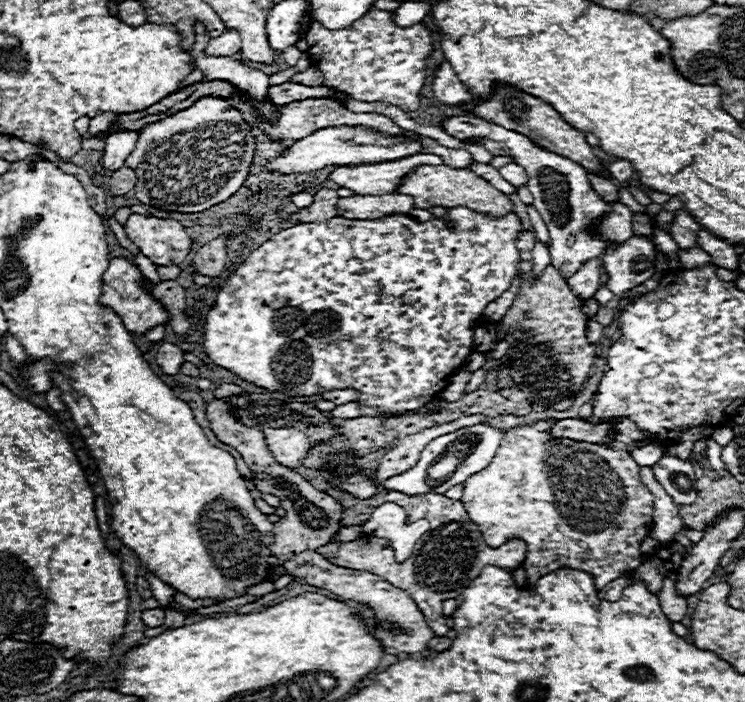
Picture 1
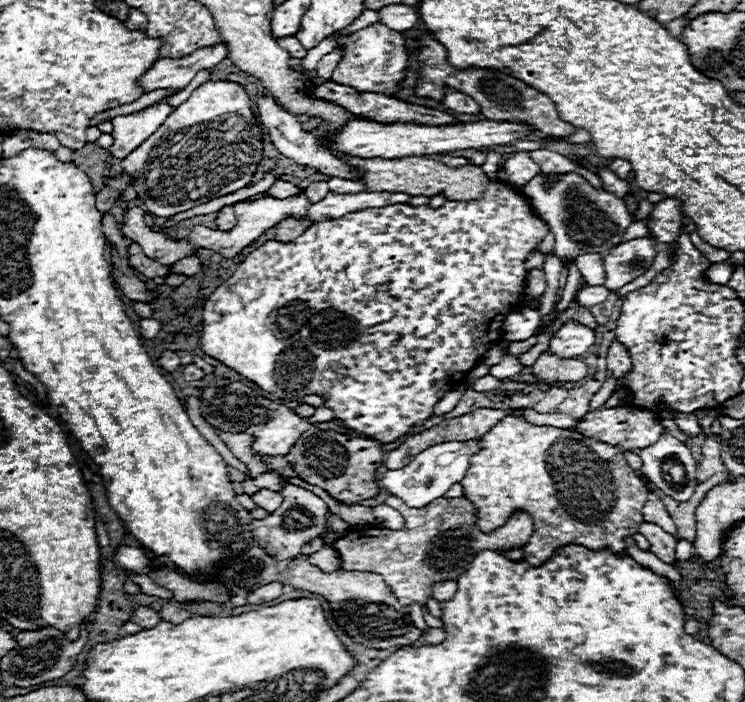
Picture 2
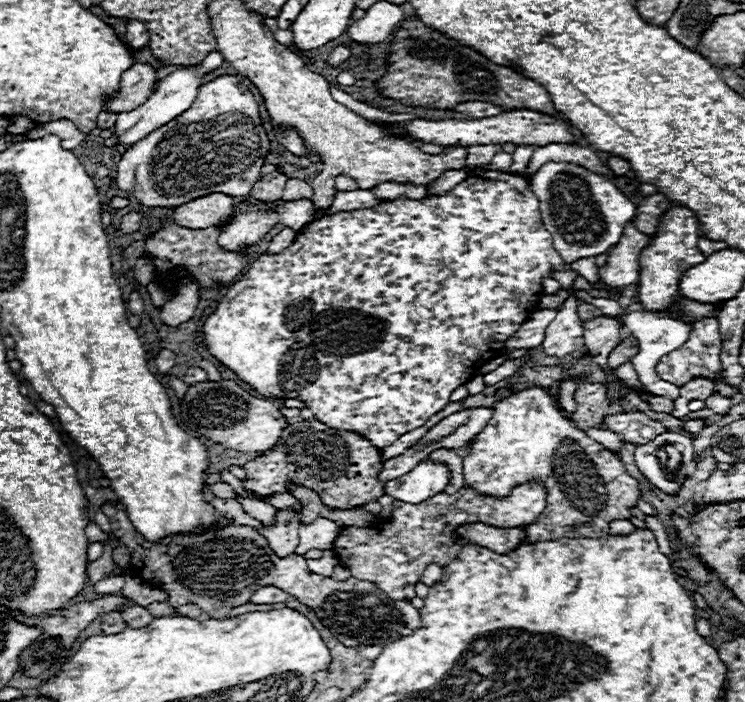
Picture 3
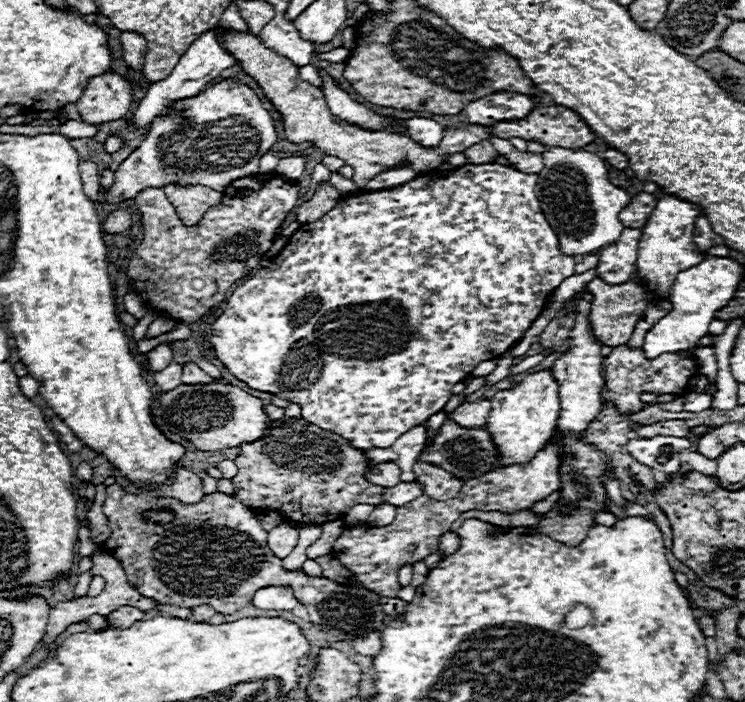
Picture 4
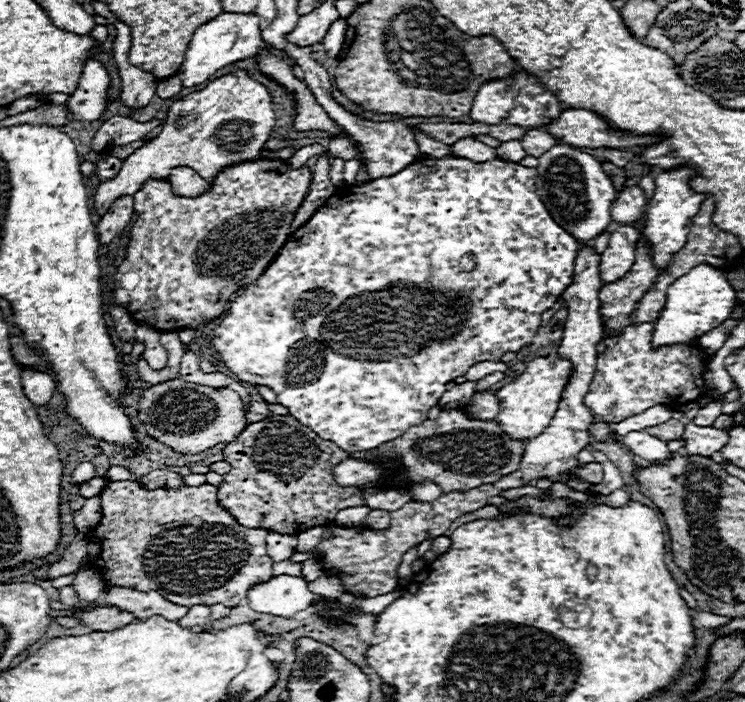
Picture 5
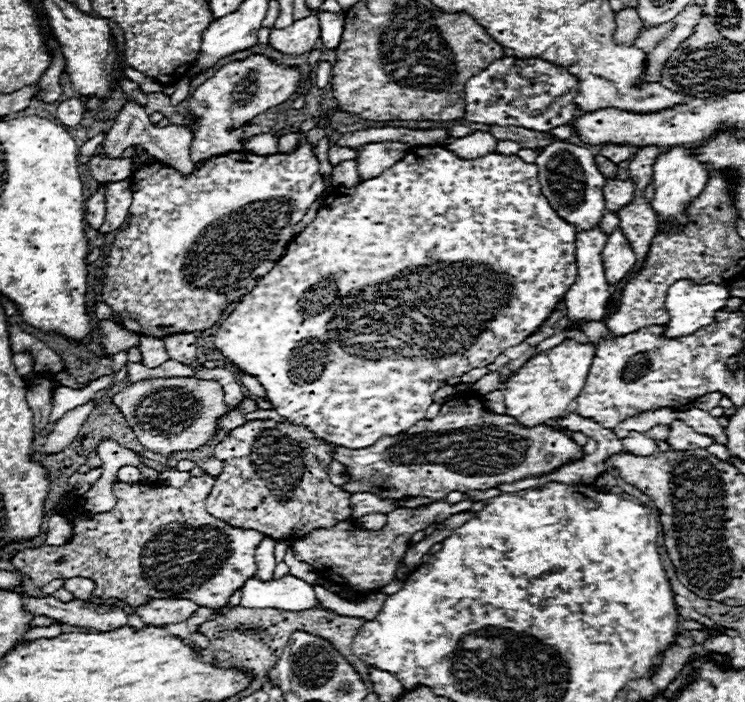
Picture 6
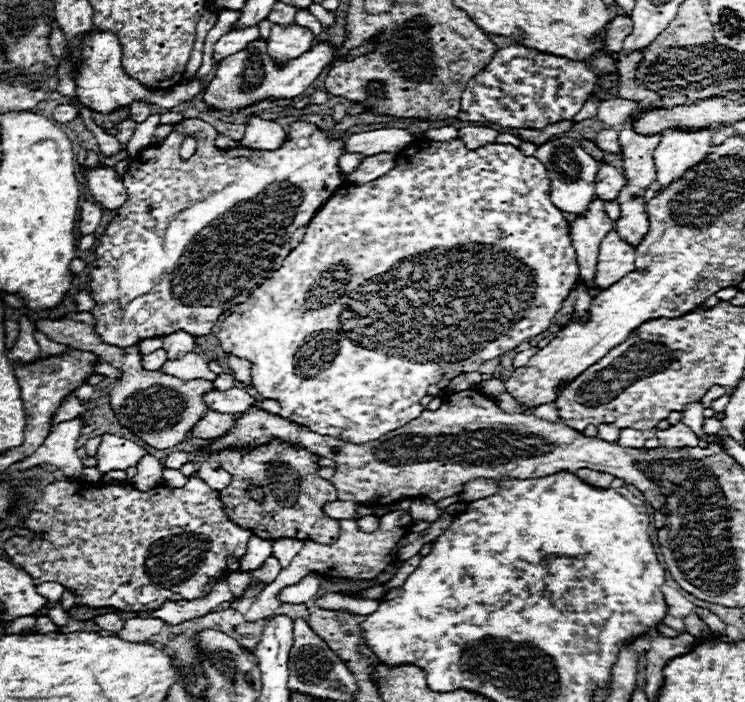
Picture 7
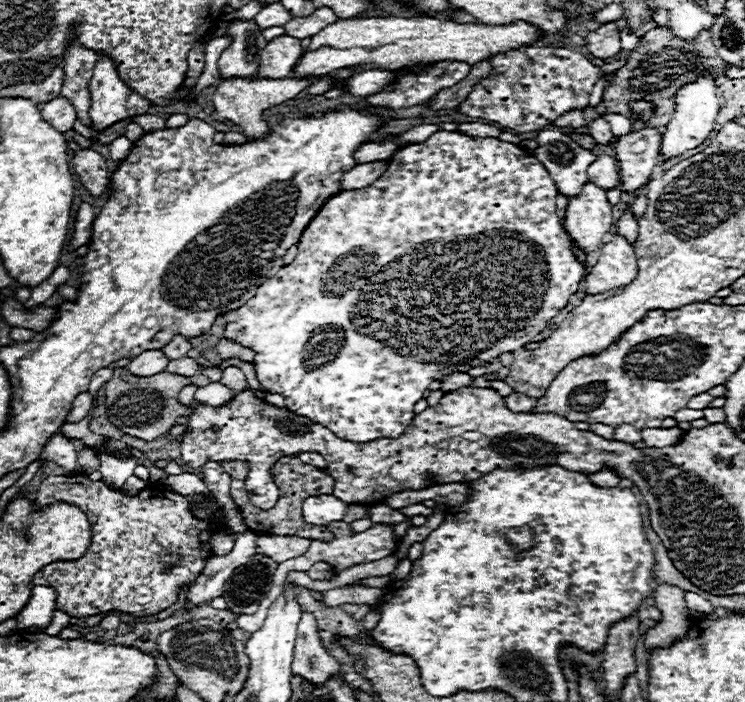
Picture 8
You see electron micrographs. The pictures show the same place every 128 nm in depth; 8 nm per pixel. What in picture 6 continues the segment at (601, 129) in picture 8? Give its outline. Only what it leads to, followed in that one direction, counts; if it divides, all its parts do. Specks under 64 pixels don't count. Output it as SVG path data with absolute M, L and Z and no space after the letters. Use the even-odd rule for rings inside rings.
M604 144L600 154L602 154L604 158L608 158L610 162L620 164L620 162L630 160L630 156L634 154L634 148L632 148L632 146L620 146L620 144Z

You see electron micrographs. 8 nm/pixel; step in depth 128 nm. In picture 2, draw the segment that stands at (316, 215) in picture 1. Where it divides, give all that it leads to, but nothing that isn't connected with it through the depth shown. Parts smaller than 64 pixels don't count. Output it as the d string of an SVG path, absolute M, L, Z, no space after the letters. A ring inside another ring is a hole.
M314 182L314 184L310 184L304 190L304 194L308 196L308 202L320 202L328 192L330 190L328 190L328 184L326 182ZM286 216L284 220L280 220L276 224L276 240L280 242L290 242L294 240L296 236L300 236L306 228L310 228L310 220L306 218L292 218L292 216Z

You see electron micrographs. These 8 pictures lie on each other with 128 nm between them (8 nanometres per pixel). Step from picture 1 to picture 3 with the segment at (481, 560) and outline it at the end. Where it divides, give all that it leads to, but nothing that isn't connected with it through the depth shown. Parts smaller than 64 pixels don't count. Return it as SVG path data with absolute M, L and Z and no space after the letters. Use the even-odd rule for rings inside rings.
M522 484L504 500L480 496L466 486L456 494L432 496L432 500L424 500L424 504L404 504L394 500L392 516L376 528L342 528L334 540L334 552L354 578L378 584L378 588L392 600L404 600L404 586L416 586L428 564L444 568L466 546L466 542L460 542L456 536L458 526L480 522L494 528L524 528L536 522L544 504L546 492L540 484Z

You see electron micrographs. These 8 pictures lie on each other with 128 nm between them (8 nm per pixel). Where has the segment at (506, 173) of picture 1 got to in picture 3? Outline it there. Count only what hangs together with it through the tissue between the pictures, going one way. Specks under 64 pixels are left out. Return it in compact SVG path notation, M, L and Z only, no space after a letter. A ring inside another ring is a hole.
M518 146L514 152L512 152L512 166L508 168L510 174L520 174L520 176L526 176L526 168L532 160L532 148L530 146Z

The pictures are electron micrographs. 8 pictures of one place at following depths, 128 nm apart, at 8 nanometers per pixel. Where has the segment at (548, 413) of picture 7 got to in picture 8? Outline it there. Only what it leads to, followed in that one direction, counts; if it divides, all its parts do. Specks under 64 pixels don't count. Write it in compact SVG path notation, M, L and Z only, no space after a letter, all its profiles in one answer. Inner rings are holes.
M512 392L510 396L506 396L506 408L512 412L532 412L534 406L536 406L536 400L532 400L524 394Z

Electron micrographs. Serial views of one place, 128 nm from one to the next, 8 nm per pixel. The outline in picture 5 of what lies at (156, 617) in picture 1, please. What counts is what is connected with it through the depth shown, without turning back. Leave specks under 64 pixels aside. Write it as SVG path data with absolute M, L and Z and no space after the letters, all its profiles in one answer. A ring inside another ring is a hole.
M98 606L94 610L82 612L78 616L86 628L90 630L118 630L130 622L134 622L134 614L120 610L116 606Z

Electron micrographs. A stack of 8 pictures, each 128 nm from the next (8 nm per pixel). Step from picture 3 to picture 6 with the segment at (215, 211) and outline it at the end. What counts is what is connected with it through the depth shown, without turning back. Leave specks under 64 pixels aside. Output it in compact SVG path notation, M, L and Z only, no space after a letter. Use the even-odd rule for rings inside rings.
M126 100L124 108L120 110L120 114L116 118L116 124L104 136L102 148L108 158L120 158L128 146L142 146L148 154L152 154L154 158L158 158L164 164L170 164L176 172L182 172L182 176L186 178L194 172L194 162L190 160L190 142L192 142L192 132L185 125L168 125L166 128L156 128L156 126L152 126L144 106L140 106L138 102Z

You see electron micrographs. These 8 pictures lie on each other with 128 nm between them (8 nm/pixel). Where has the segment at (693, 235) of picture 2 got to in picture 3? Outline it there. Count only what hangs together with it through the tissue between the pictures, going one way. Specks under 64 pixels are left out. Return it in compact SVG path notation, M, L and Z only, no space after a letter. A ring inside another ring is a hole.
M700 236L700 240L698 240L698 248L700 248L700 252L704 252L704 256L710 256L714 254L714 252L718 252L719 250L727 248L727 244L724 242L718 242L718 244L714 244L712 240L708 240L708 238L702 238Z

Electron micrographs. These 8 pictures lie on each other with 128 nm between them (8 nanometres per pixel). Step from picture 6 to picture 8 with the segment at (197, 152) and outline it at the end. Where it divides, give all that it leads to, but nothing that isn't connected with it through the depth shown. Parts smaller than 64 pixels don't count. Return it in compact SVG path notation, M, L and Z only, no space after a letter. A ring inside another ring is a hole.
M348 18L338 20L322 32L314 34L304 56L298 60L294 78L318 78L340 68L350 66L376 66L384 70L396 70L416 62L438 62L458 60L476 64L482 58L490 58L496 52L518 48L538 40L540 30L516 22L508 26L486 26L486 24L460 24L438 18ZM254 20L234 22L228 34L234 36L234 42L230 48L222 52L218 60L218 70L222 80L228 80L228 78L258 80L260 52L264 50L268 40L262 36Z

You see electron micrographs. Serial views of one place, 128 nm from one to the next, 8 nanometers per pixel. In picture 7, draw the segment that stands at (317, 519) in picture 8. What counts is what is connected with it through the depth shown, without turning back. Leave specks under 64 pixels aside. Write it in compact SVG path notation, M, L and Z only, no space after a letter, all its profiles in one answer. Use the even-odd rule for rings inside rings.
M336 500L336 502L328 502L324 506L324 512L328 516L334 516L336 520L346 520L346 518L354 518L356 516L356 508L358 506L360 506L358 502L340 502L340 500Z

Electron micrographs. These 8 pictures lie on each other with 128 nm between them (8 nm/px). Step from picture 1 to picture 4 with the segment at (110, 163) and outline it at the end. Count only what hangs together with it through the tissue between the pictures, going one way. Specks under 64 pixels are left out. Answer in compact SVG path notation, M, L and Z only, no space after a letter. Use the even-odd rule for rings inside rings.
M214 30L206 32L204 36L200 36L200 40L196 40L196 44L192 44L192 48L188 48L188 52L180 58L180 62L176 64L176 68L174 68L174 72L170 76L166 76L164 80L154 82L148 88L148 92L140 100L138 108L134 110L134 116L128 120L128 124L134 124L136 128L144 128L144 126L152 124L152 120L156 116L166 116L172 110L174 102L178 102L182 98L198 96L202 92L204 84L208 84L212 78L220 76L222 70L226 70L226 68L230 68L234 64L236 64L236 60L226 50L222 50L222 46L216 40Z

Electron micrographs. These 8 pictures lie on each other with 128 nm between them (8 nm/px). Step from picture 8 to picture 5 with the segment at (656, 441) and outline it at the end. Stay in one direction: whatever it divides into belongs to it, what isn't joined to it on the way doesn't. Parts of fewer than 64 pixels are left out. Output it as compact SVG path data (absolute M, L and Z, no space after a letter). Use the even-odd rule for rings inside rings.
M688 424L684 430L686 450L696 456L712 456L728 442L728 430L716 430L716 428L702 428L696 424Z

